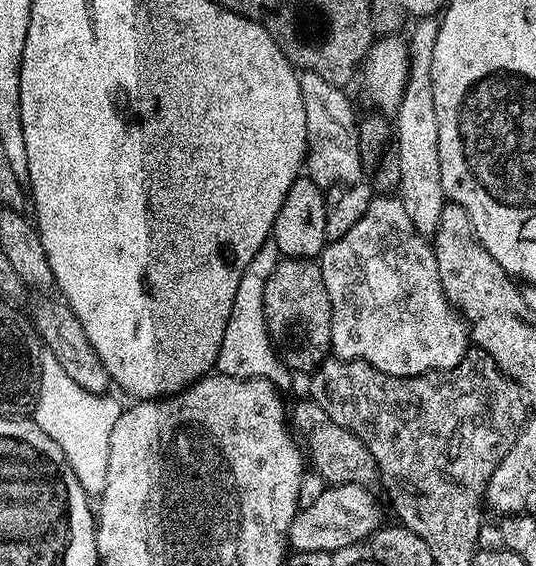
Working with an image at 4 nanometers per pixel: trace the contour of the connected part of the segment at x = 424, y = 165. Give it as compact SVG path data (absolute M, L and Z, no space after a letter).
M421 17L416 20L413 32L407 35L409 44L409 76L407 85L403 89L403 101L395 112L395 170L399 184L399 198L403 209L407 209L407 217L415 225L420 235L432 236L439 225L441 211L447 206L445 190L441 184L441 170L439 169L439 121L435 117L435 93L431 81L431 61L435 53L435 37L439 26L433 17Z

